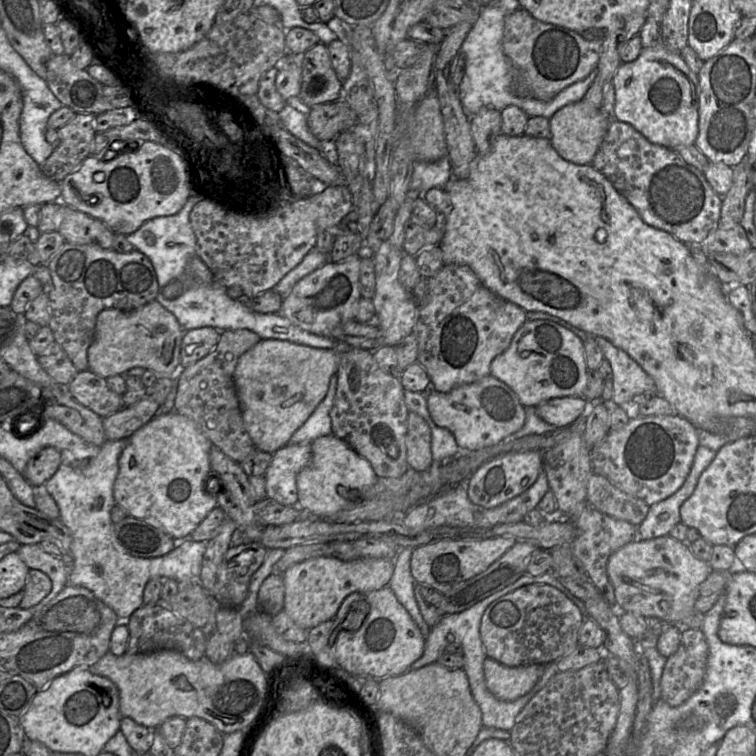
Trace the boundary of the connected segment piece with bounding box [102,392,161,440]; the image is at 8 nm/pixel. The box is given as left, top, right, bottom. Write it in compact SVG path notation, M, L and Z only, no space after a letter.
M148 394L129 407L103 417L102 425L107 440L129 438L137 429L149 422L157 413L161 404Z

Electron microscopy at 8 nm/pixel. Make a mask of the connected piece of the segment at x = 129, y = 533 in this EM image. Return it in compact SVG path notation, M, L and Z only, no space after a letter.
M131 516L115 523L114 533L120 546L128 554L139 558L160 557L175 548L172 537Z

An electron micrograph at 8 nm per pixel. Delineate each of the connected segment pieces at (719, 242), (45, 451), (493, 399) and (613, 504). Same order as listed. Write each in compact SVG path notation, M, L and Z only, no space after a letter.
M738 223L729 229L720 225L712 230L700 244L707 252L725 252L742 255L752 248L743 226Z
M44 447L36 452L27 462L25 479L33 487L43 487L58 470L61 454L55 447Z
M491 374L447 393L429 388L426 399L434 422L453 434L460 450L480 450L496 445L520 430L525 423L525 407L516 393Z
M593 472L587 484L587 503L607 515L639 526L649 512L649 504L613 485L606 477Z

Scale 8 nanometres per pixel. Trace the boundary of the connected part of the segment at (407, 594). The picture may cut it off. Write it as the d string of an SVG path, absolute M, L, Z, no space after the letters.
M403 547L399 549L394 559L394 573L388 586L392 589L400 604L409 613L426 640L431 628L425 623L414 595L416 582L411 574L413 549L412 547Z

